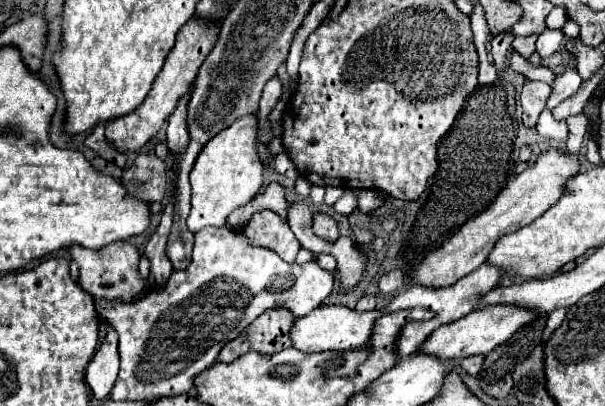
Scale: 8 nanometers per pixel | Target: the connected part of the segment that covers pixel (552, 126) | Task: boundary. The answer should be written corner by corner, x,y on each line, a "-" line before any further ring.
550,108
542,110
542,114
540,114
540,118
538,118
536,124
536,130
544,138
558,138
562,142
568,140
568,124
554,120

